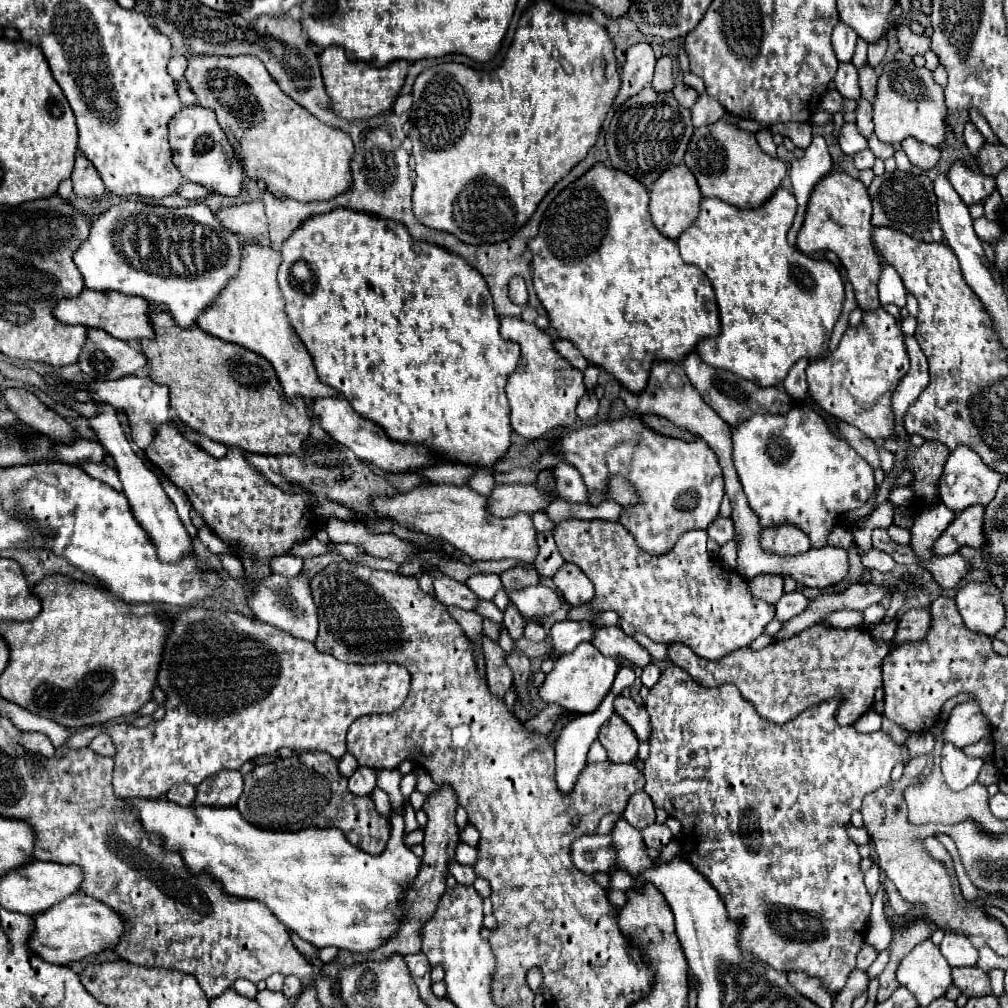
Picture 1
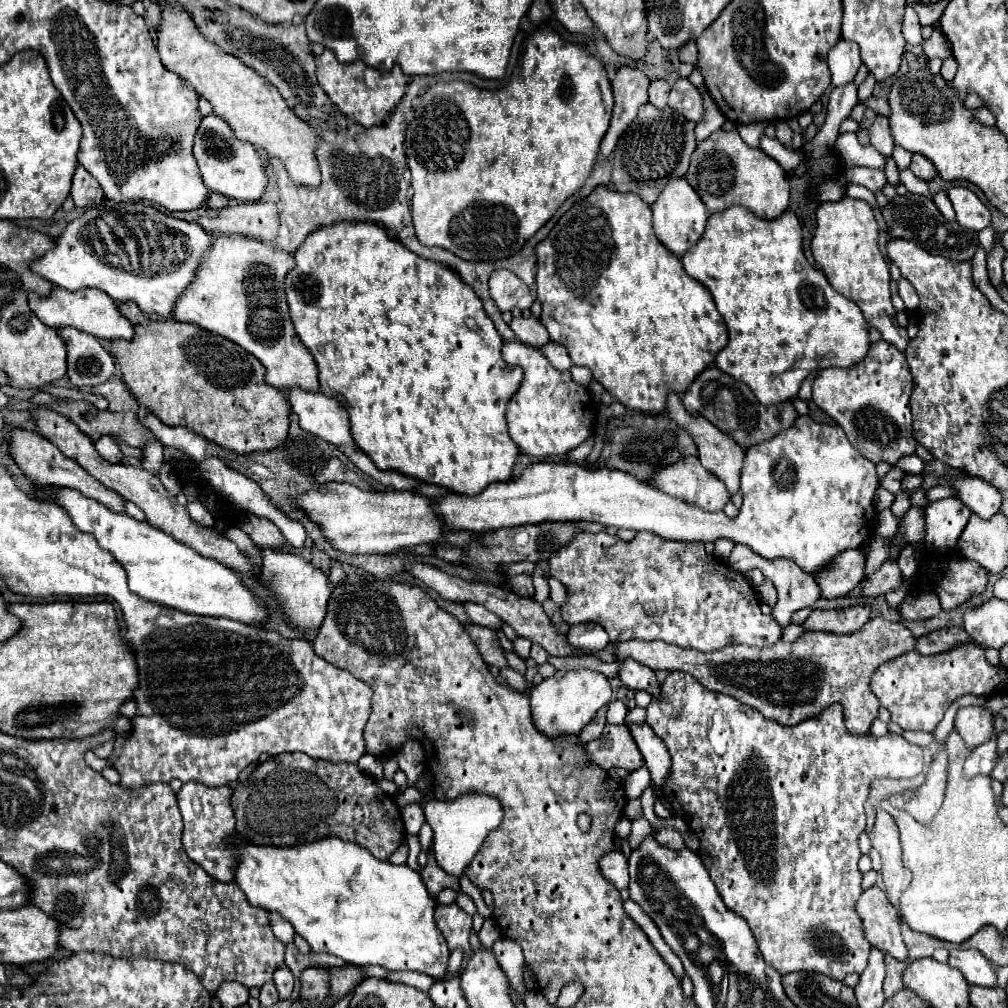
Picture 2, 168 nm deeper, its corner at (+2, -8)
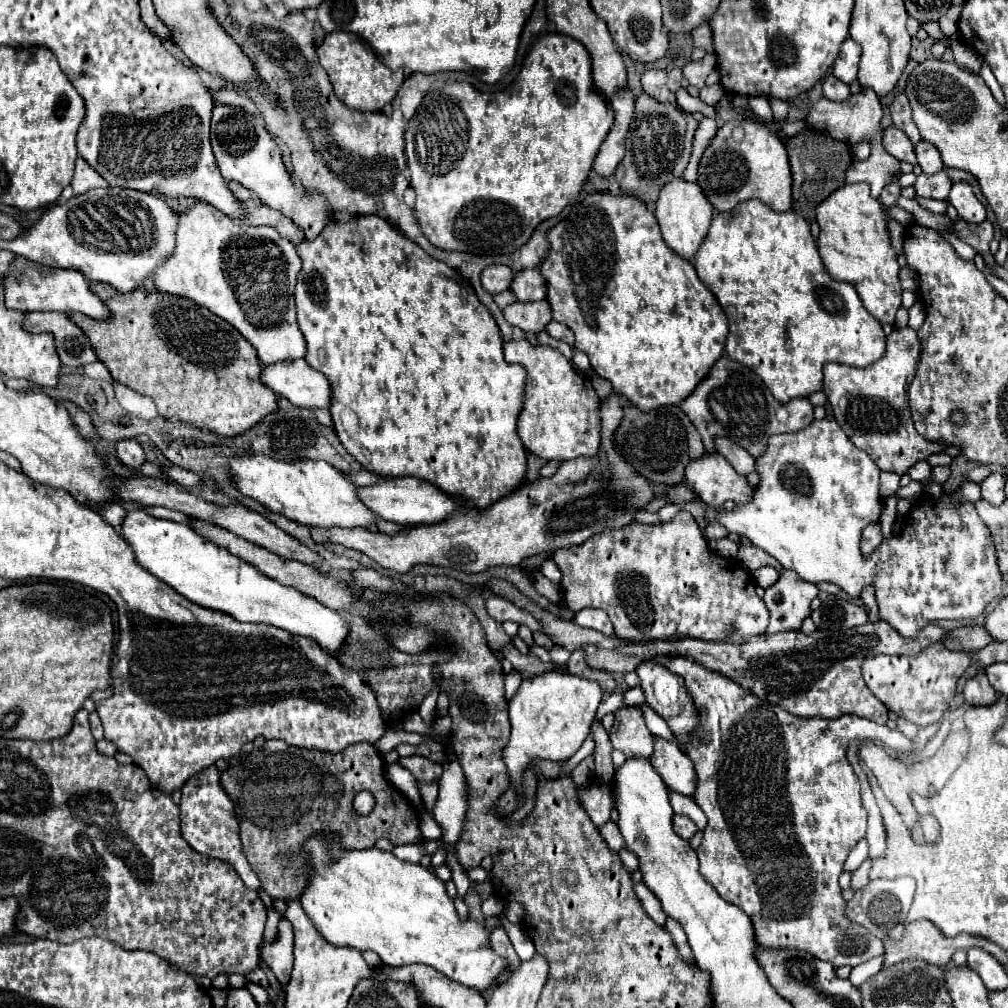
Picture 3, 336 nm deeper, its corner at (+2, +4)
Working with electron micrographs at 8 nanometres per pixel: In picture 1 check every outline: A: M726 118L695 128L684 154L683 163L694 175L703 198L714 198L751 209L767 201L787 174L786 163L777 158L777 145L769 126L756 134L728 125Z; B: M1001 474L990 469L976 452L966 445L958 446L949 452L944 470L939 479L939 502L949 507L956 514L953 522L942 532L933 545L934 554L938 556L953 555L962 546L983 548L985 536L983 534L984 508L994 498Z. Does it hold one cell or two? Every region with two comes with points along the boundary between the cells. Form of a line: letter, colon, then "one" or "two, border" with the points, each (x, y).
A: two, border (754, 134), (759, 146), (770, 156), (776, 158)
B: two, border (984, 506), (967, 506), (956, 514)

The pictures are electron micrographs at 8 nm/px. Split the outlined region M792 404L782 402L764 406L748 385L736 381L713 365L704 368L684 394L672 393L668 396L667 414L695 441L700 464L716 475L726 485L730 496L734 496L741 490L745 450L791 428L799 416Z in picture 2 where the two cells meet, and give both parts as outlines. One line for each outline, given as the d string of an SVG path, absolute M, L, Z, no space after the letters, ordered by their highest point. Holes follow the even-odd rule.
M715 365L704 368L704 371L693 379L690 388L680 396L682 404L690 415L700 415L702 418L708 419L717 430L728 435L728 438L735 441L744 450L748 450L749 447L754 447L764 440L773 439L773 436L791 428L799 416L792 402L764 406L748 385L736 381Z
M670 394L667 401L667 414L677 423L678 426L687 430L691 435L695 445L698 447L698 460L708 471L711 471L724 485L728 488L730 496L734 496L738 490L741 490L741 472L745 457L745 450L738 446L735 441L728 438L728 435L717 430L716 427L709 423L708 419L700 415L692 416L682 404L679 394Z

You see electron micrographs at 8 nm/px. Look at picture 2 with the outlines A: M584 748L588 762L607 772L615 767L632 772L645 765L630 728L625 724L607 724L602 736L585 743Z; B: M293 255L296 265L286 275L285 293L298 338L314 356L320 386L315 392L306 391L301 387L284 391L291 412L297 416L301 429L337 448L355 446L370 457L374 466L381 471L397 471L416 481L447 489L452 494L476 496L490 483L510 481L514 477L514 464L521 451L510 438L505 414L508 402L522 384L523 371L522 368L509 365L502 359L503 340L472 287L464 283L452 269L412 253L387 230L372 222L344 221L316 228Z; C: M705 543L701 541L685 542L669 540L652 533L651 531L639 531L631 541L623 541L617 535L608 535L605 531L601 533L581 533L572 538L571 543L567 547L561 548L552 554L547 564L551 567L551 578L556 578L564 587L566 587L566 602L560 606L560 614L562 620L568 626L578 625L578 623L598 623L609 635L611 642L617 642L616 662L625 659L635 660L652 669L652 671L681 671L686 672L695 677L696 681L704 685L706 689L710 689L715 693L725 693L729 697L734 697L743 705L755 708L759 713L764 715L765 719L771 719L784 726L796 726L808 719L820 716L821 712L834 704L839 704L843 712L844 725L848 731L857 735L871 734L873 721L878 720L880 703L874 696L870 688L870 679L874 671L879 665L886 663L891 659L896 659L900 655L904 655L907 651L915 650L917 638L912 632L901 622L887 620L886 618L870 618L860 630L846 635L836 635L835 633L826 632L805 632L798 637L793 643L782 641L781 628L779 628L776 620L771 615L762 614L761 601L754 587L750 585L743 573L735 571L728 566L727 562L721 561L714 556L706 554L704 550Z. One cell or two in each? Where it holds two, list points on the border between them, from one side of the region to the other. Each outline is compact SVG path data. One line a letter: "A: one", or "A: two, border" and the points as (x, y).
A: one
B: two, border (318, 390), (341, 402), (348, 415), (350, 434), (355, 445)
C: two, border (780, 639), (771, 646), (730, 643), (710, 652), (680, 647), (659, 639), (617, 642)

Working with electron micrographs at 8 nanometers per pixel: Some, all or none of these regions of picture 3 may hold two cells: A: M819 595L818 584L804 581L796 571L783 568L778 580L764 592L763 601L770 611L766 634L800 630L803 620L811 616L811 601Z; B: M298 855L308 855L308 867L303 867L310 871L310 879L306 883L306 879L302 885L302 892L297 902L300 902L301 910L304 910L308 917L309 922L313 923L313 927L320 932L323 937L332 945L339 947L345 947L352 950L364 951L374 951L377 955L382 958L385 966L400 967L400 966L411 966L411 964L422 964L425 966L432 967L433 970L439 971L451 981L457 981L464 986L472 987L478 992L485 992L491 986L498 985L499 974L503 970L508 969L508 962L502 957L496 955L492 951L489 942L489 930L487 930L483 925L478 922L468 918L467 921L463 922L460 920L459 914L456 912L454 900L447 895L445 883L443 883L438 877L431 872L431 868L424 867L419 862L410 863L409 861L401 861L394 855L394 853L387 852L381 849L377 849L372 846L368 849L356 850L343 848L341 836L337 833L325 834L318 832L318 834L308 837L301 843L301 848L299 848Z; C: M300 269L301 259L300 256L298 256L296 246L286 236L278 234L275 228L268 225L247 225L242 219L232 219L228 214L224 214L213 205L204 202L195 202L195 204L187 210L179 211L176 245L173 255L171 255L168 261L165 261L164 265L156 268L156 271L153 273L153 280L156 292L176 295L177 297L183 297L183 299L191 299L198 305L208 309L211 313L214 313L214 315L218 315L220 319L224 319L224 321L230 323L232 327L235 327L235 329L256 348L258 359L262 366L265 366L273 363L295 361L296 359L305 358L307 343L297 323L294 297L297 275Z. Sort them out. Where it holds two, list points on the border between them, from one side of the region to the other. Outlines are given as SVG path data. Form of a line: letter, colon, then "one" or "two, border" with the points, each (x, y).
A: one
B: one
C: one

